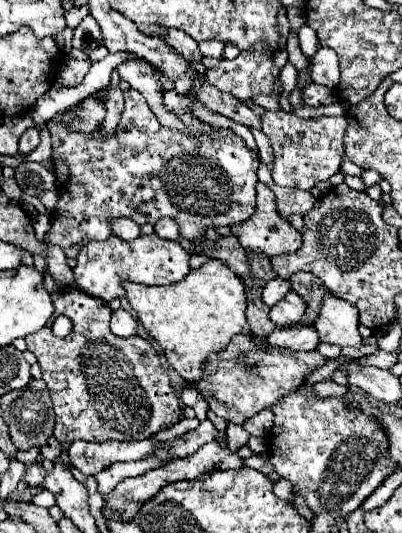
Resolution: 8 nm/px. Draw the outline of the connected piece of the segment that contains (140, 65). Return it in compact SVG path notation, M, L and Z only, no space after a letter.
M129 60L121 66L117 66L121 78L125 78L133 90L141 92L149 104L149 108L153 110L153 114L157 116L157 120L161 120L163 126L169 126L169 128L185 128L181 124L181 120L177 120L177 116L173 116L171 112L165 112L165 106L163 106L163 86L155 80L155 70L153 66L149 66L147 62L141 62L141 60Z

